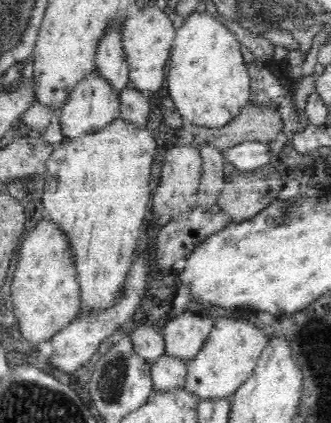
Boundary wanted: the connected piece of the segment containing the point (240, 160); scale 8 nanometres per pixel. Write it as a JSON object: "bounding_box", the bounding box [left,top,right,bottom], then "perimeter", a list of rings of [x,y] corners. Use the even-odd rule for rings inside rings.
{"bounding_box":[224,142,273,171],"perimeter":[[[245,142],[229,147],[224,152],[225,162],[233,164],[240,171],[250,171],[265,165],[273,160],[273,150],[268,143]]]}

